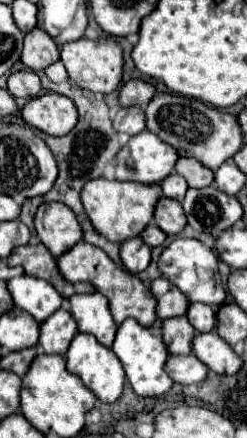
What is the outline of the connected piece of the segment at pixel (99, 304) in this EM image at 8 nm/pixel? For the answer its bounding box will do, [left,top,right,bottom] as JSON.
[69,293,117,347]

